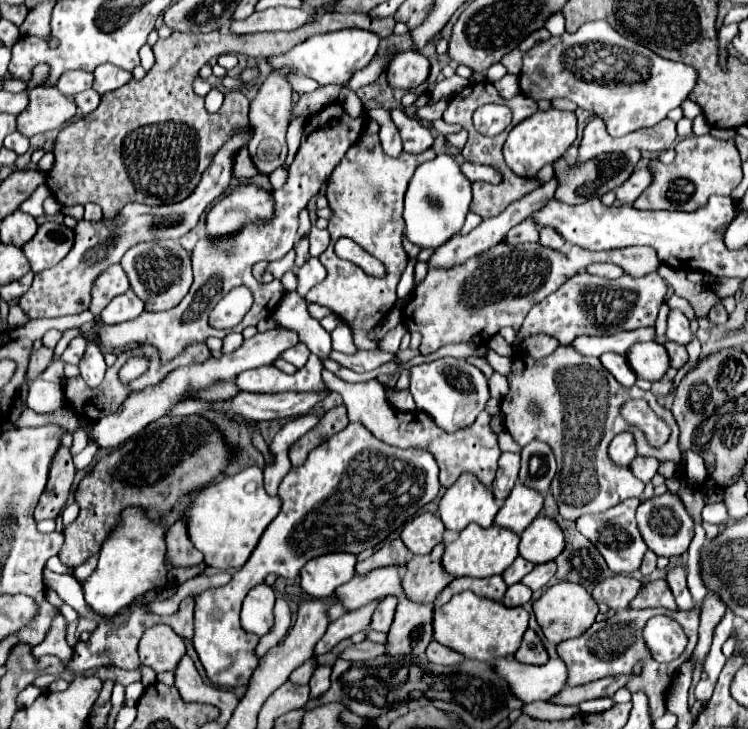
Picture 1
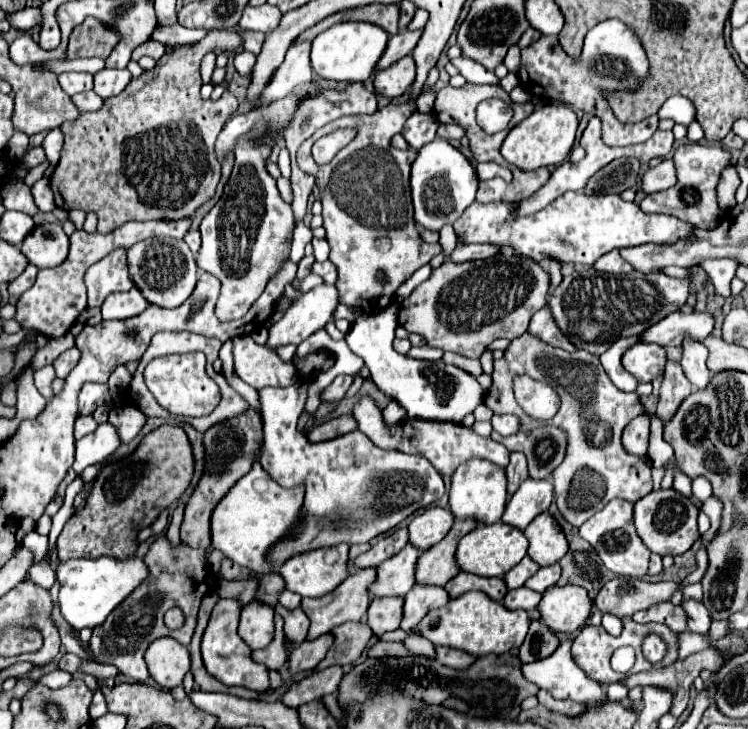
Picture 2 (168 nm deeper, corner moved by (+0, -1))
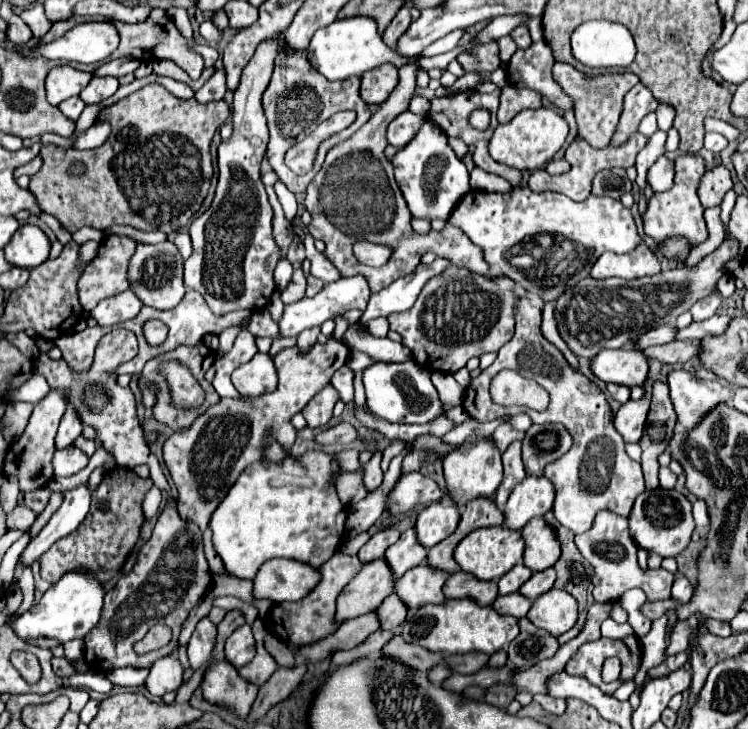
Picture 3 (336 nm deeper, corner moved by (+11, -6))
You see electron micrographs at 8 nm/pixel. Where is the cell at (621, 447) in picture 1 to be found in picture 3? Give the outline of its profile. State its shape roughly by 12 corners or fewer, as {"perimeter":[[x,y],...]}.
{"perimeter":[[649,398],[629,400],[615,414],[625,442],[641,440]]}

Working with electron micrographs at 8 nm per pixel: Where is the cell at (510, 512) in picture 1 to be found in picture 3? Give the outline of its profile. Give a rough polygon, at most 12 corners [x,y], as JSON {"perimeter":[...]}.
{"perimeter":[[527,476],[505,504],[505,524],[521,530],[553,508],[555,486]]}

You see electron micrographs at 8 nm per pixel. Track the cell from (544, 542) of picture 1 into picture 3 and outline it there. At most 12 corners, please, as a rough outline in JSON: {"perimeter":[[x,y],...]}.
{"perimeter":[[545,518],[523,530],[525,566],[551,568],[561,548]]}

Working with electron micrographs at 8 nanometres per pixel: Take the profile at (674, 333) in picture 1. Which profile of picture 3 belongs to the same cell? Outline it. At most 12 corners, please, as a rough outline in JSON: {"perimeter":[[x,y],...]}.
{"perimeter":[[669,372],[669,390],[683,432],[713,406],[731,402],[717,380]]}

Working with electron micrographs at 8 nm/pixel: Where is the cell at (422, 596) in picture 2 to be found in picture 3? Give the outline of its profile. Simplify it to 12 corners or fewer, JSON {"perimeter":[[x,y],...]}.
{"perimeter":[[427,562],[407,570],[395,592],[409,608],[445,600],[447,572]]}

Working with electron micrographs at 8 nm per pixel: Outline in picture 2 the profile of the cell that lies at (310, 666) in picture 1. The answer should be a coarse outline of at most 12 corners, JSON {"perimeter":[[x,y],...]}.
{"perimeter":[[366,621],[344,623],[314,671],[350,665],[374,635]]}

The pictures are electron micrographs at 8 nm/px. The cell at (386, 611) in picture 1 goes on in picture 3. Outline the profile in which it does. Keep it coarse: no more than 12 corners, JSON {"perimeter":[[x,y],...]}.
{"perimeter":[[397,594],[385,598],[375,612],[381,628],[397,628],[407,618],[407,606]]}

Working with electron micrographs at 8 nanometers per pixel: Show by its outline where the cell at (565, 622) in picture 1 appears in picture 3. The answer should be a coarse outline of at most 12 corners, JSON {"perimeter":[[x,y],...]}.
{"perimeter":[[553,588],[527,618],[561,636],[577,622],[577,600]]}

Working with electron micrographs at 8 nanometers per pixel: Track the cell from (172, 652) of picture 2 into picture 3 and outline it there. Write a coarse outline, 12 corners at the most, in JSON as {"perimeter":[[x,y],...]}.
{"perimeter":[[175,656],[151,666],[145,688],[153,696],[183,684],[183,666]]}

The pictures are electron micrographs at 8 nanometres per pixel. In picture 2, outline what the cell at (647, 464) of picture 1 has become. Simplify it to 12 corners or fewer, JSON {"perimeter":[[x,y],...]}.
{"perimeter":[[650,417],[648,467],[662,469],[674,451],[662,439],[662,419]]}

